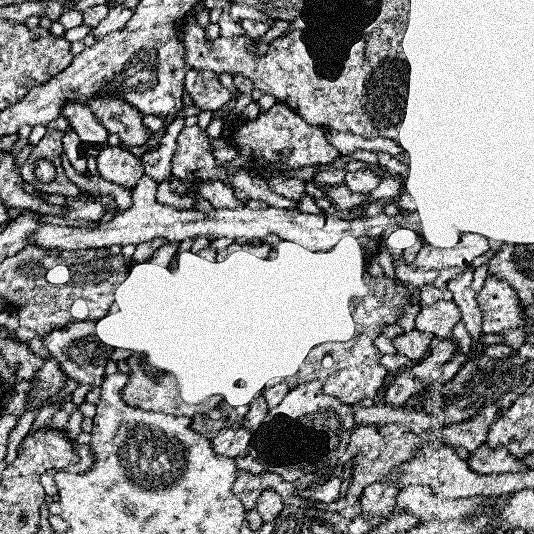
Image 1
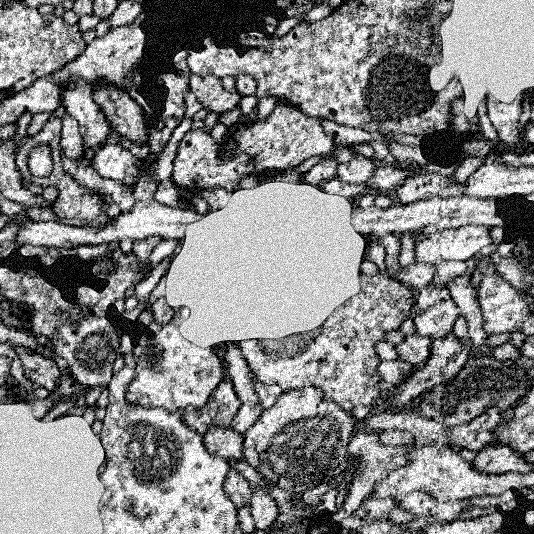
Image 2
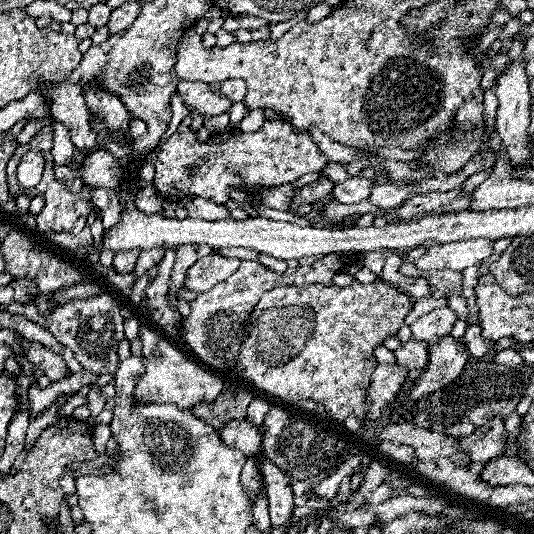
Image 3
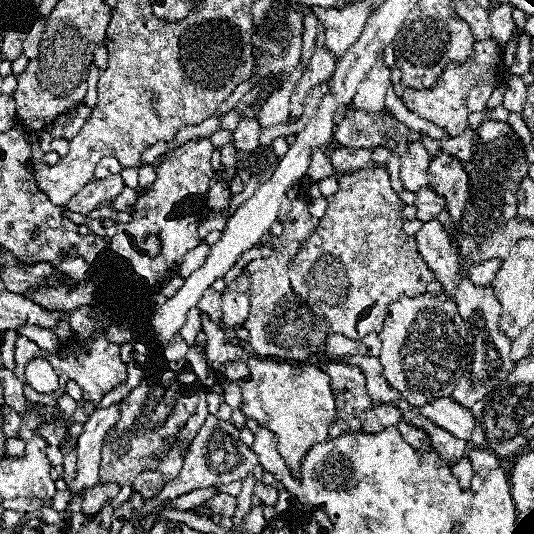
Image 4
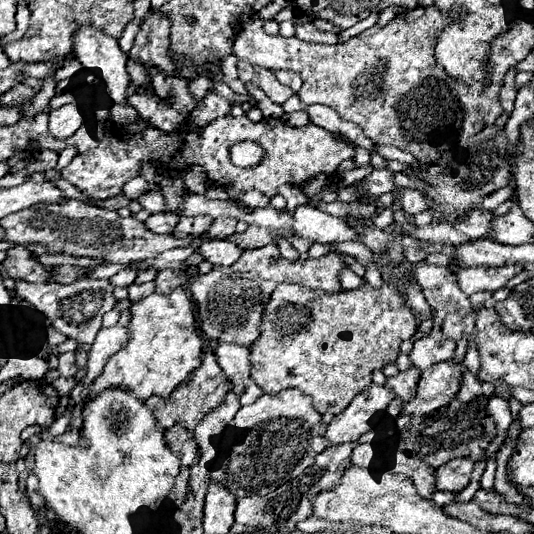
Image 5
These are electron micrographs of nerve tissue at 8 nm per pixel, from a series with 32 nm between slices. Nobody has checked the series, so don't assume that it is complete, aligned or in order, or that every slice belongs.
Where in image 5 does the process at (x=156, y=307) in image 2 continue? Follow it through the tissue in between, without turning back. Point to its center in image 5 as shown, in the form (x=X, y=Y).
(x=168, y=281)

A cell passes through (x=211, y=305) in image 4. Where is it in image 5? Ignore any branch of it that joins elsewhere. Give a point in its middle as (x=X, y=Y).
(x=222, y=227)

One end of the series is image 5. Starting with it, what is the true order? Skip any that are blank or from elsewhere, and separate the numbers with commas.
5, 4, 3, 2, 1

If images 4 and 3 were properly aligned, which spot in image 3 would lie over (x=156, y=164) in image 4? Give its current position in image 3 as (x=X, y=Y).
(x=267, y=126)

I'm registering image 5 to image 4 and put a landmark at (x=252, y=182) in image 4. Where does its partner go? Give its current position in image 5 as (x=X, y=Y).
(x=340, y=207)

